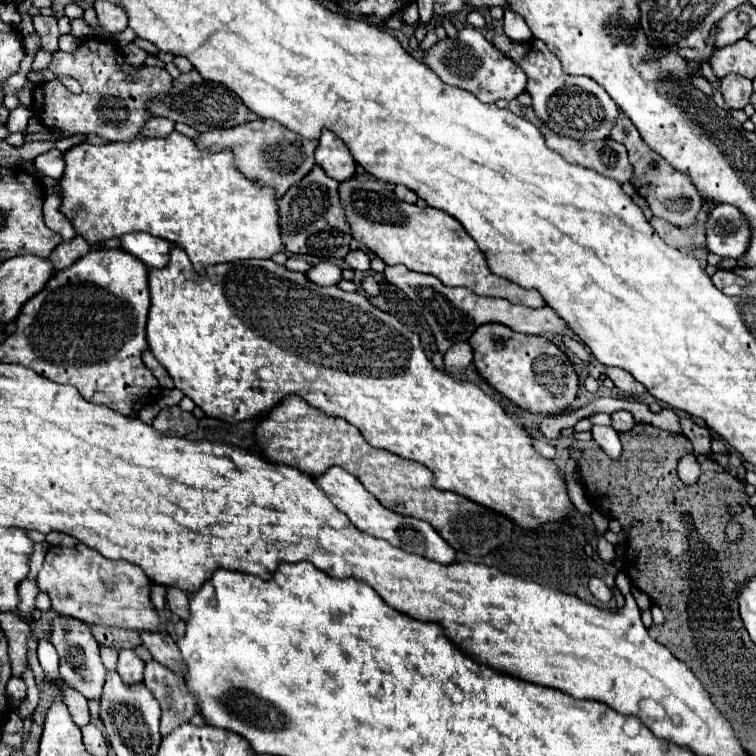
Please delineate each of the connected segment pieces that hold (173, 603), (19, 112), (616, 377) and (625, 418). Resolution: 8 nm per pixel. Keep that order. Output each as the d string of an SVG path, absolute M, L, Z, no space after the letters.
M165 586L165 602L169 604L169 610L175 612L181 620L187 618L187 610L189 610L189 604L187 604L187 592L179 590L179 588L173 588L173 586Z
M17 106L17 108L11 112L9 120L7 120L9 132L25 132L31 116L33 116L33 114L31 114L31 108L27 108L27 106Z
M607 368L607 376L613 380L613 384L619 390L623 390L623 392L627 392L631 396L639 396L641 394L641 384L629 372L623 372L621 368Z
M627 410L613 412L611 418L613 418L613 424L611 424L611 426L613 426L617 432L625 432L625 430L631 430L631 428L635 426L635 420L633 420L633 416L631 416Z

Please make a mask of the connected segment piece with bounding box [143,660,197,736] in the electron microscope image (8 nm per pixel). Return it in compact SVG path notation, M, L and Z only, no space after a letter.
M151 660L145 664L143 684L153 692L161 704L161 736L171 734L181 724L189 722L197 714L197 702L187 692L183 678L159 662Z

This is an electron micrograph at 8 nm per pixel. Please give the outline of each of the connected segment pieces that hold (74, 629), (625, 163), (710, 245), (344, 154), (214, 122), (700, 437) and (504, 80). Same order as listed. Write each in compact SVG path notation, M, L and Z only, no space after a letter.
M57 616L53 620L49 640L57 648L57 654L59 654L59 674L61 674L61 680L69 688L81 692L87 700L99 700L101 694L103 694L107 670L105 670L105 666L101 662L101 656L99 656L99 642L93 638L93 634L89 632L87 624L75 620L75 618Z
M541 126L541 132L549 148L559 152L567 162L579 164L583 168L591 168L601 176L617 180L619 184L625 184L633 178L633 166L627 158L627 148L611 138L603 142L579 144L573 138L551 132L547 126Z
M717 204L711 208L707 222L707 250L723 258L741 258L749 244L749 228L743 214L729 206Z
M331 130L321 132L319 146L315 150L315 162L327 172L327 176L335 178L337 182L355 176L355 160L347 144L341 138L337 138Z
M191 70L187 74L181 74L173 82L173 90L169 94L161 94L157 100L149 104L149 110L153 116L163 116L173 122L183 122L193 126L197 132L207 132L213 128L233 128L239 124L245 124L249 118L249 108L243 104L243 100L229 90L223 84L207 82L197 70Z
M689 416L679 418L683 434L693 442L693 448L697 454L709 454L711 452L711 432L709 428L699 428L695 422L691 422Z
M467 26L459 32L457 40L445 38L437 42L427 54L425 54L427 66L445 82L451 86L459 86L463 90L469 90L475 94L481 102L493 104L497 100L513 100L527 88L527 76L523 74L521 66L515 66L511 58L503 56L477 28Z

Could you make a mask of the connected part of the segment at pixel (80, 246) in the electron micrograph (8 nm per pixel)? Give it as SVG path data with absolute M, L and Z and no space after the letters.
M75 236L71 240L63 240L49 256L49 260L53 262L55 270L63 270L67 266L71 266L75 260L79 260L85 252L89 252L91 246L85 242L83 236Z

